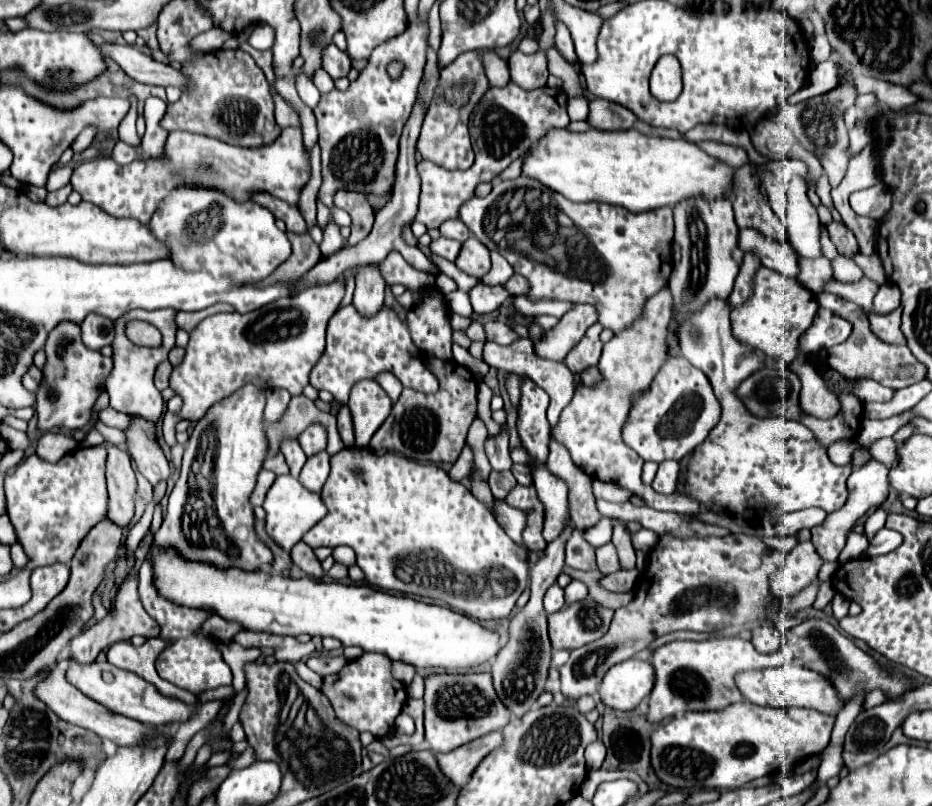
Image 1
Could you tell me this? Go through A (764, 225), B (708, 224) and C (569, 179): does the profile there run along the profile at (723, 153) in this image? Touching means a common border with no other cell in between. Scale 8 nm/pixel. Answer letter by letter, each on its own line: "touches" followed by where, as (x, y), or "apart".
A: touches (742, 166)
B: apart
C: touches (713, 157)

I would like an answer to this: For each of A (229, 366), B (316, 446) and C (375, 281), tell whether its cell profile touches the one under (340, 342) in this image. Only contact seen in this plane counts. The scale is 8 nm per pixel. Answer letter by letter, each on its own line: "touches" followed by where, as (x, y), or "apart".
A: touches (324, 344)
B: apart
C: touches (361, 314)

